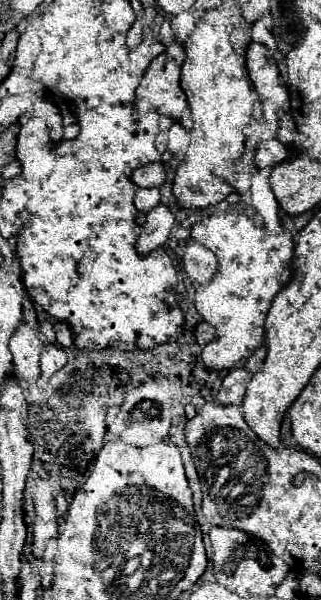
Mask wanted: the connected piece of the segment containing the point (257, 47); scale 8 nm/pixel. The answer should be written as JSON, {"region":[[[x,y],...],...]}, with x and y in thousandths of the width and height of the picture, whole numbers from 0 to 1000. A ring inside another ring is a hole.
{"region":[[[801,68],[776,72],[763,112],[813,165],[832,165],[844,172],[875,172],[894,165],[888,145],[869,135],[857,98],[844,98],[844,88],[819,72]]]}

